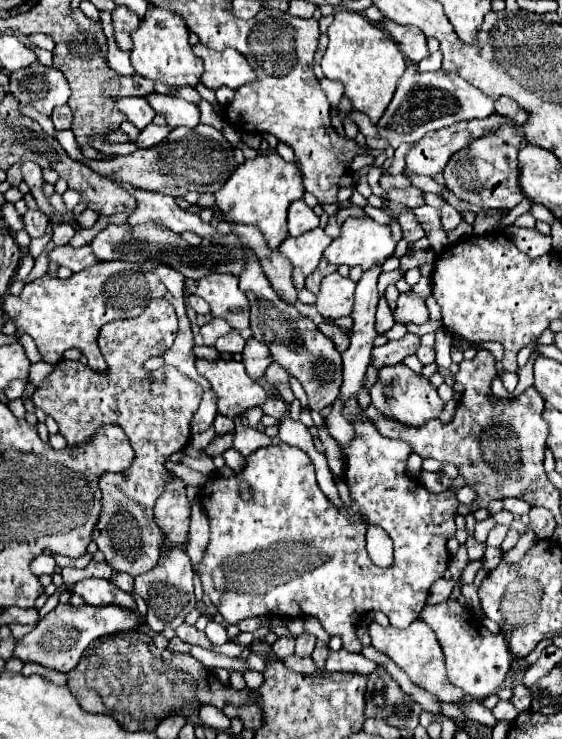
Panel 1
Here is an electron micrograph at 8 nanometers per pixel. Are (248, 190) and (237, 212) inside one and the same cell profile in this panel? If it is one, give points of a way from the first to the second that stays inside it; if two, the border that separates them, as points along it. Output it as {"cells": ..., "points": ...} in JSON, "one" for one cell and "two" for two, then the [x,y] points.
{"cells":"one","points":[[242,201]]}

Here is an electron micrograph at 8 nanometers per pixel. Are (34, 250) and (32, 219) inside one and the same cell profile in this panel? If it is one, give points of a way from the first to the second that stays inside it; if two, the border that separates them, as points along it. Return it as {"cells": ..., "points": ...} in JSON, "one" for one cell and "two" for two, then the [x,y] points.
{"cells":"two","points":[[32,238],[42,237],[46,233],[46,230],[48,229],[50,220]]}

